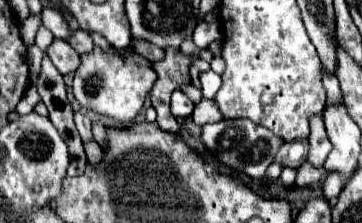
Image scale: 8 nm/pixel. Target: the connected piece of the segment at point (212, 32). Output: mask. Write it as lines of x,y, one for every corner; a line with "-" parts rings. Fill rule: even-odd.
200,22
196,26
196,30
194,30
194,36
192,36
192,40
194,40
194,44
198,48
208,48
214,40
220,40
220,38
222,38
220,22
212,22
212,24

